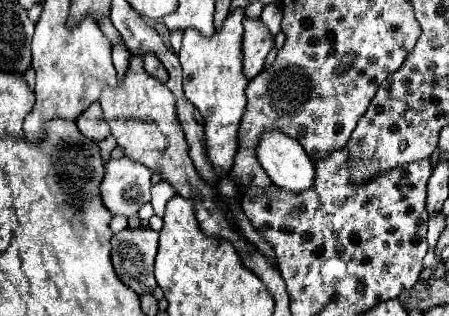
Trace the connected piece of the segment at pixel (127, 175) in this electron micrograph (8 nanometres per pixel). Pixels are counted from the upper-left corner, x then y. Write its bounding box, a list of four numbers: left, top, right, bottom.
[100,157,152,215]

